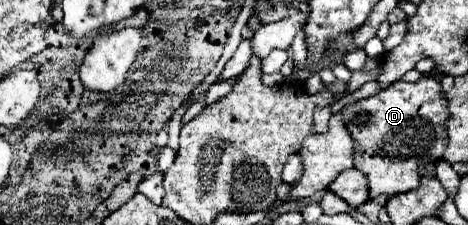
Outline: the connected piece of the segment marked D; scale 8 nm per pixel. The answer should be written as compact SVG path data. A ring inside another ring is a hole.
M419 78L417 82L395 82L391 88L343 108L343 118L347 118L347 128L355 140L355 168L369 176L371 198L419 188L419 168L439 162L447 148L447 104L437 80Z

